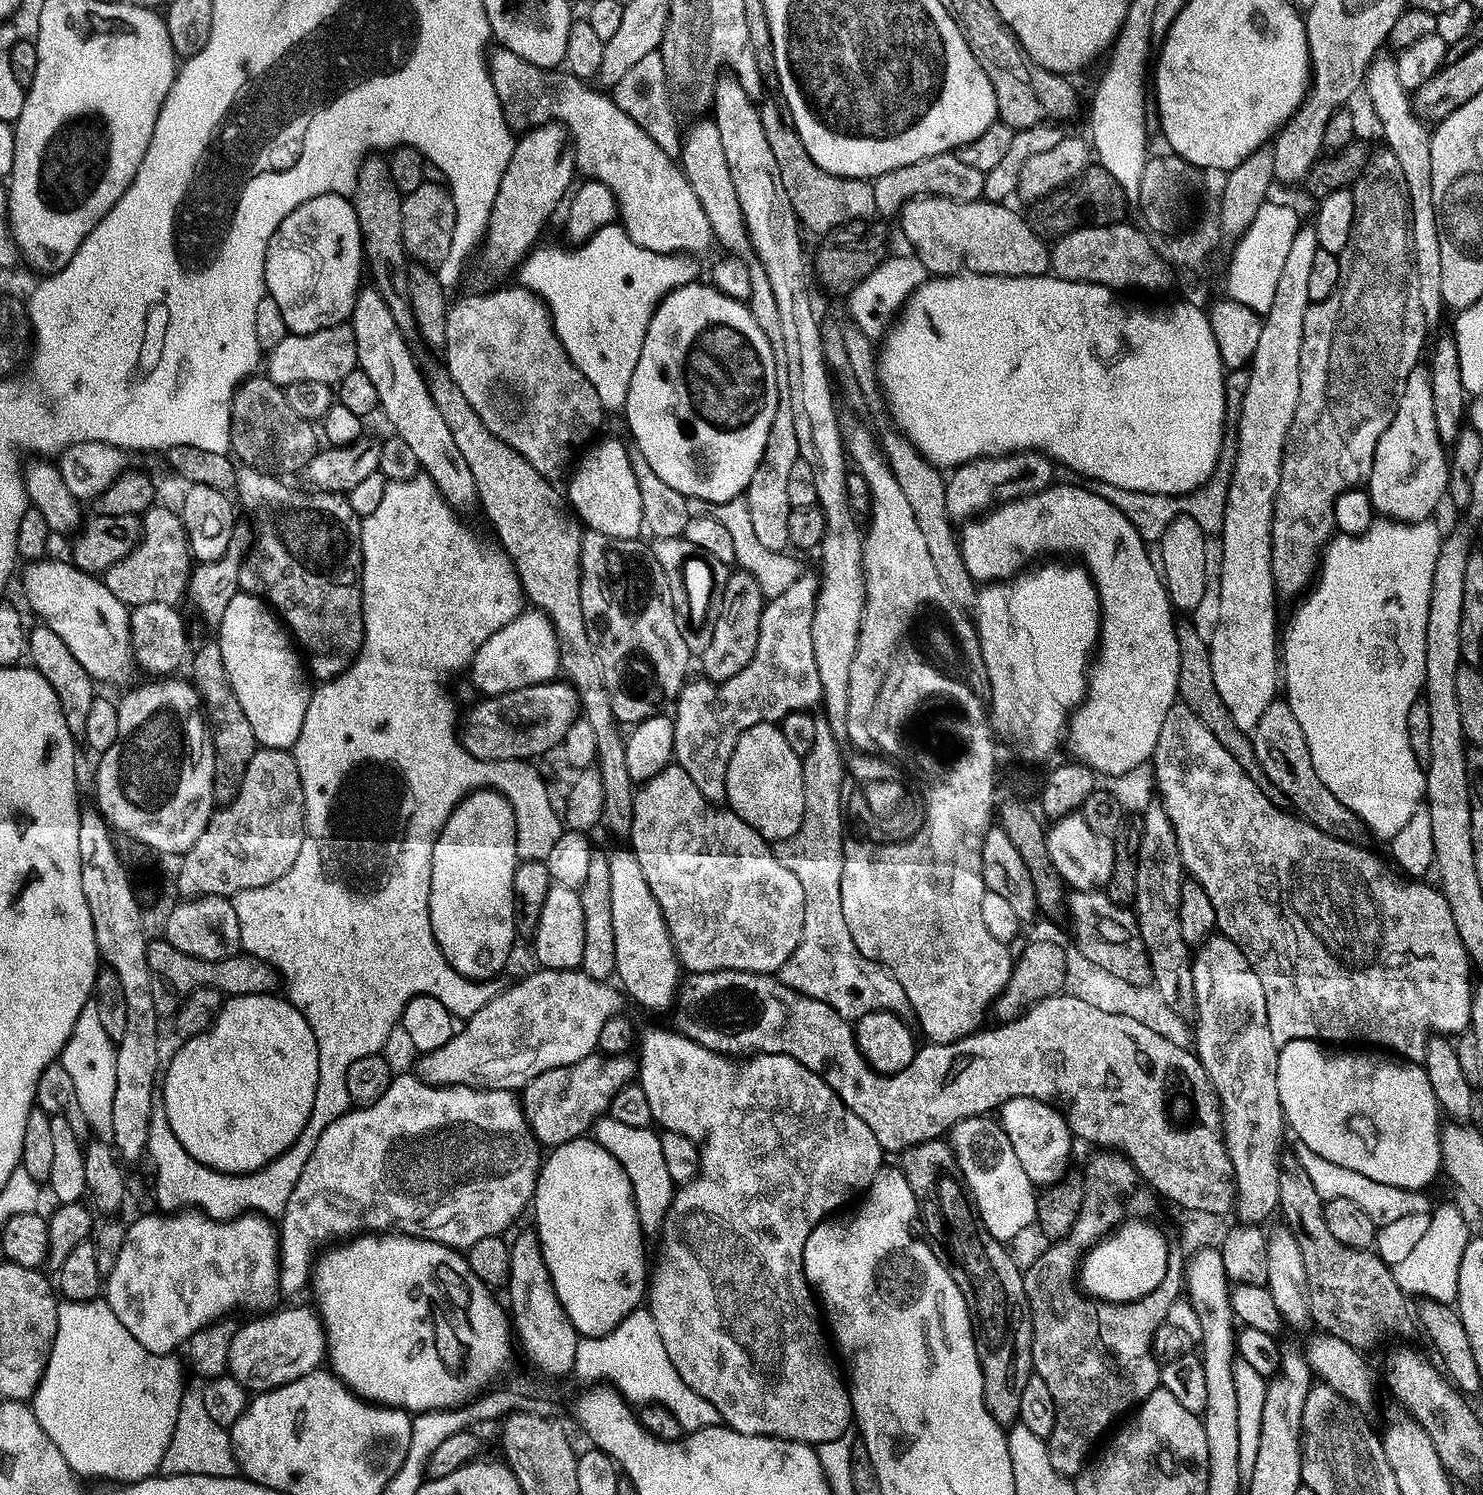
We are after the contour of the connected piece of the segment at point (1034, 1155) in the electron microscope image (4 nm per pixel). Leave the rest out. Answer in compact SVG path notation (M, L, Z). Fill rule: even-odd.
M1010 1098L998 1109L998 1123L1003 1128L1006 1138L1010 1138L1010 1146L1014 1146L1014 1154L1018 1154L1018 1162L1022 1162L1022 1170L1026 1170L1033 1184L1037 1186L1054 1184L1069 1171L1068 1159L1072 1156L1074 1137L1061 1109L1034 1098Z

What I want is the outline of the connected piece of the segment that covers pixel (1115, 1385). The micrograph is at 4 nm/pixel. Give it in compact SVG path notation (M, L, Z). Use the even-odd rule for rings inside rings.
M1092 1186L1085 1187L1084 1201L1080 1207L1080 1214L1078 1218L1074 1218L1074 1226L1068 1233L1057 1242L1053 1248L1048 1248L1036 1261L1033 1262L1032 1268L1025 1267L1023 1269L1024 1274L1024 1289L1028 1295L1028 1305L1032 1311L1032 1367L1035 1375L1042 1378L1042 1382L1046 1382L1047 1389L1050 1390L1050 1398L1054 1402L1054 1414L1056 1415L1056 1421L1054 1422L1054 1428L1052 1432L1046 1437L1046 1443L1048 1445L1048 1457L1050 1458L1050 1466L1054 1466L1054 1470L1060 1476L1067 1476L1069 1478L1075 1478L1084 1471L1086 1467L1086 1461L1089 1459L1088 1451L1092 1448L1092 1443L1123 1414L1124 1411L1135 1409L1141 1404L1148 1395L1153 1392L1155 1388L1160 1387L1160 1370L1161 1365L1158 1363L1157 1357L1153 1355L1152 1340L1155 1337L1155 1332L1159 1328L1160 1324L1167 1321L1170 1314L1170 1306L1174 1306L1174 1302L1181 1299L1182 1289L1185 1287L1185 1265L1183 1263L1173 1263L1166 1270L1166 1274L1160 1278L1158 1286L1147 1289L1143 1294L1137 1295L1128 1304L1109 1304L1107 1300L1097 1300L1095 1298L1089 1298L1077 1284L1078 1265L1084 1255L1084 1253L1097 1243L1101 1238L1109 1235L1113 1231L1114 1226L1121 1223L1122 1217L1120 1215L1126 1212L1125 1205L1119 1204L1114 1199L1113 1192L1107 1188L1107 1186L1099 1186L1100 1188L1092 1188ZM1088 1215L1100 1216L1097 1220L1092 1220L1088 1224L1088 1229L1084 1232L1085 1218Z

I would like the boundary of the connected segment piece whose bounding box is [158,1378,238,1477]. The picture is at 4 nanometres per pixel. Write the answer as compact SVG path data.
M198 1378L191 1379L185 1385L174 1434L171 1435L170 1446L167 1447L158 1469L161 1475L228 1477L237 1473L231 1433L229 1429L220 1427L218 1422L214 1422L210 1414L207 1414L202 1397L204 1385Z

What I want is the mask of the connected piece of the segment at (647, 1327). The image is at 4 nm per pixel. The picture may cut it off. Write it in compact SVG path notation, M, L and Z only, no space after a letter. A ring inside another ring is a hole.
M647 1310L631 1312L605 1336L580 1338L574 1376L588 1380L584 1382L603 1382L615 1388L632 1406L662 1405L678 1418L685 1433L715 1428L721 1423L716 1407L682 1382L682 1374L678 1374L674 1362L670 1362L670 1354L666 1354L666 1346L662 1346L662 1334L658 1334L658 1326Z

